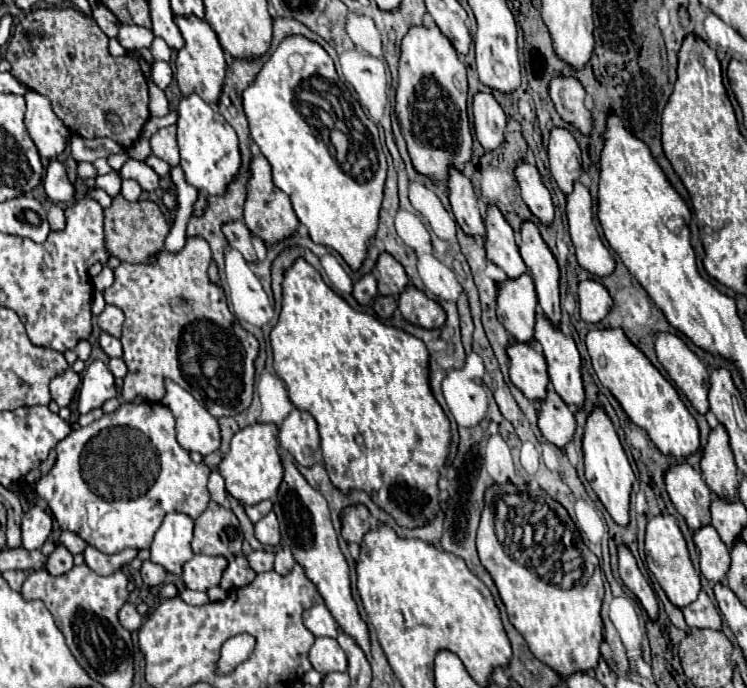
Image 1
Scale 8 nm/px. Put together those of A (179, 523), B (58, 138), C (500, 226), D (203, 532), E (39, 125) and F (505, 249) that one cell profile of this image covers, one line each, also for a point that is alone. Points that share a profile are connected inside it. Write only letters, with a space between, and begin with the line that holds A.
A
B E
C F
D

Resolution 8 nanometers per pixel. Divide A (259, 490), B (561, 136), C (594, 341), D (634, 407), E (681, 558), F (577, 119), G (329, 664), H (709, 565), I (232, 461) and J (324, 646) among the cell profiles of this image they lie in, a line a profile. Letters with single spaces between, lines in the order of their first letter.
A I
B
C D
E
F
G J
H

